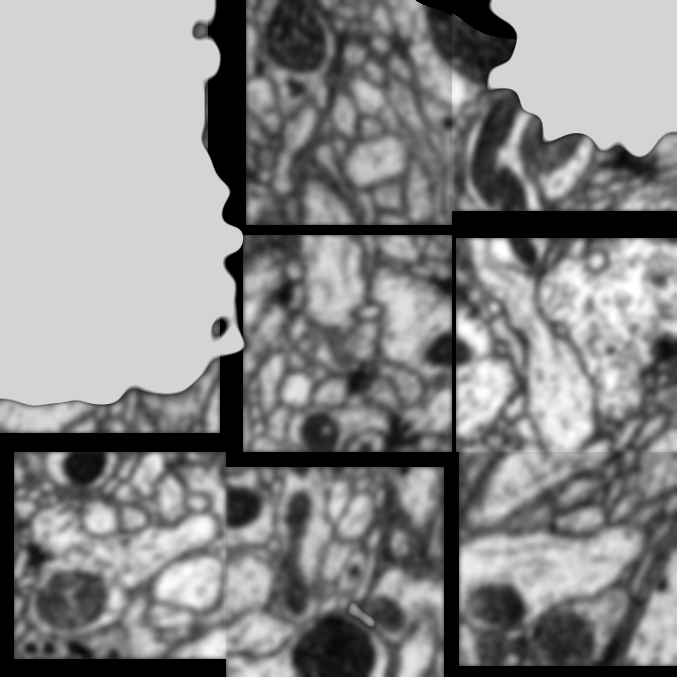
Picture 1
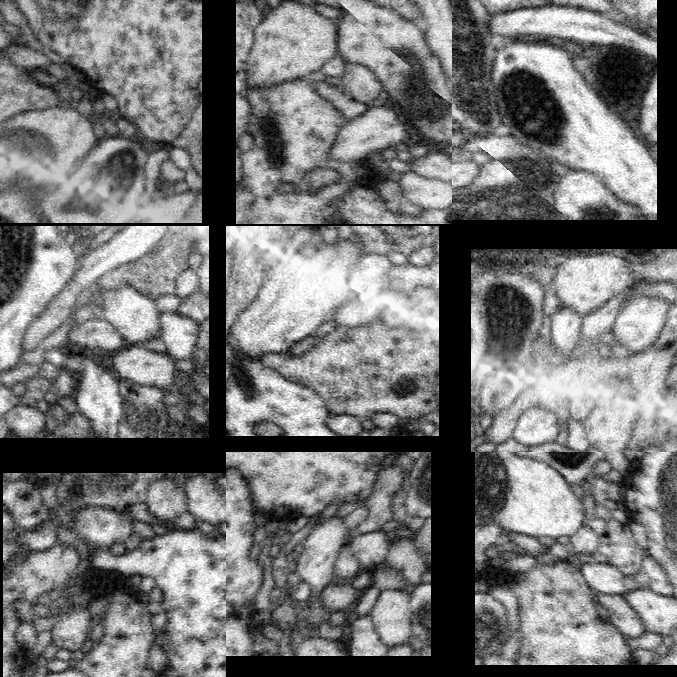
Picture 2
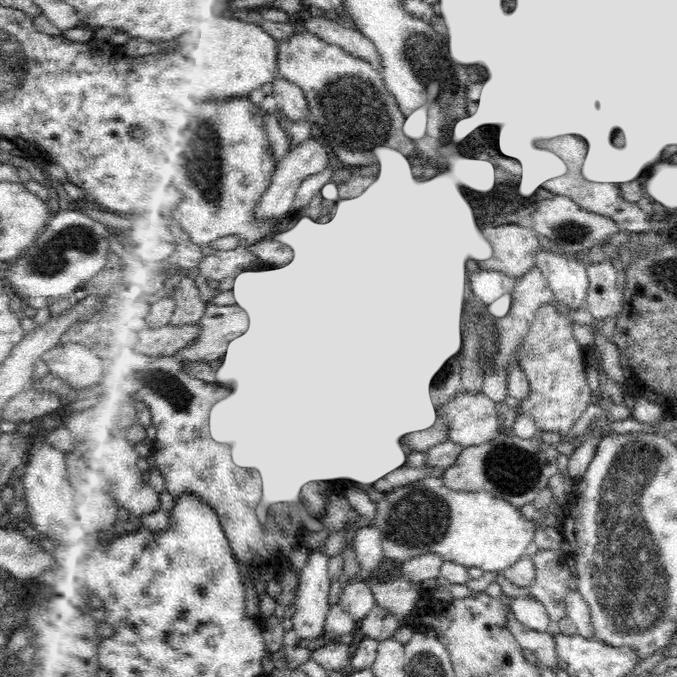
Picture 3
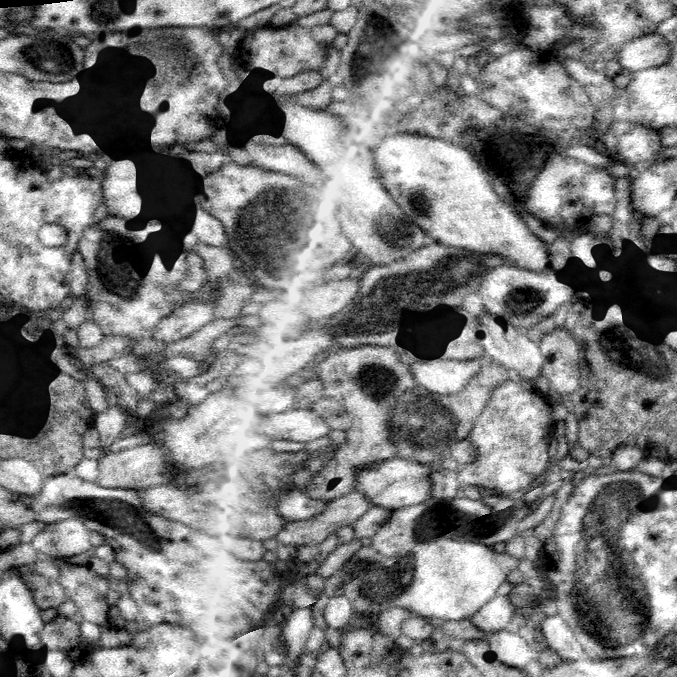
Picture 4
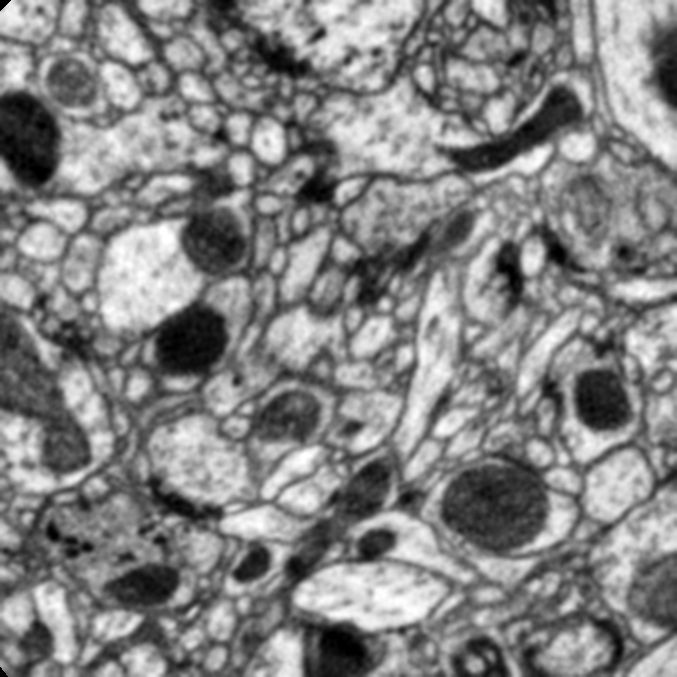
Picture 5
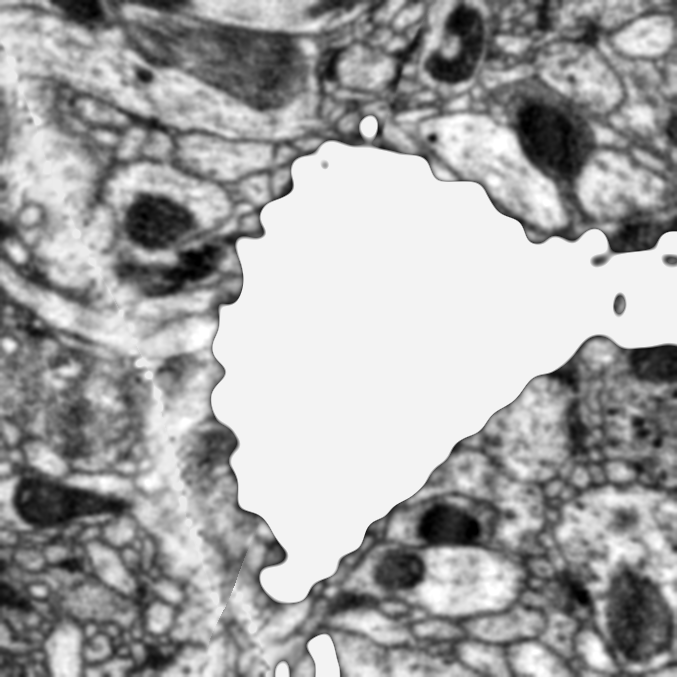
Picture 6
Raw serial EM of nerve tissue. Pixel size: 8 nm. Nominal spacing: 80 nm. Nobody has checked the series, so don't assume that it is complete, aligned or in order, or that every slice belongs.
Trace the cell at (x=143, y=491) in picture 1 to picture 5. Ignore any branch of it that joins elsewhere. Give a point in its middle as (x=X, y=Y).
(x=299, y=338)

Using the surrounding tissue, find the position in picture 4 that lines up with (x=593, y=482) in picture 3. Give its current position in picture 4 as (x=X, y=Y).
(x=573, y=521)

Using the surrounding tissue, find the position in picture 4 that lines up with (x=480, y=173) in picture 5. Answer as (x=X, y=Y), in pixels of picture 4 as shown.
(x=124, y=501)

